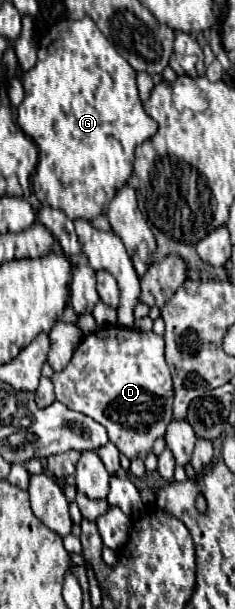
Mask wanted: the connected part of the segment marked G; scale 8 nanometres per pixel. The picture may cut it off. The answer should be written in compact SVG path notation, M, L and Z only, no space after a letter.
M92 19L56 23L40 41L36 65L22 73L24 101L18 107L18 127L36 143L38 165L32 177L34 195L42 205L62 209L68 219L94 221L104 213L112 195L128 183L132 175L134 149L138 143L150 139L156 133L156 121L152 121L138 97L136 71L128 61L104 39Z

